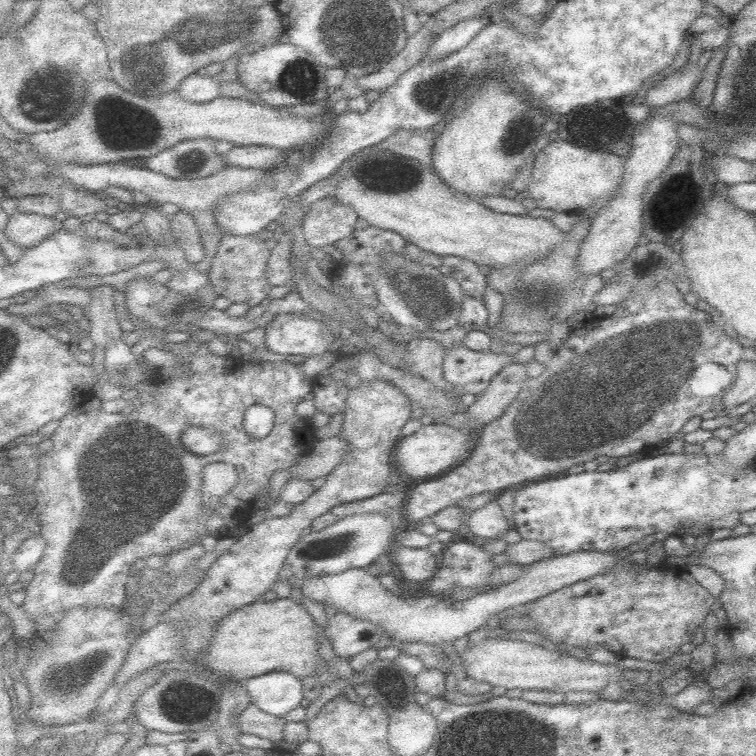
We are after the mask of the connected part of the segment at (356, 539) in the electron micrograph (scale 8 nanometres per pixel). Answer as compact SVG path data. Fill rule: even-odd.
M355 514L347 516L336 524L320 531L311 531L301 535L300 540L291 548L284 568L278 574L280 580L299 588L301 584L313 576L338 574L349 568L365 568L374 564L380 554L387 554L392 538L392 521L384 514Z

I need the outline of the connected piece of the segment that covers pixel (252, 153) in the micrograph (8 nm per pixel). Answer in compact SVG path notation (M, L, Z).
M234 146L223 156L225 166L272 171L284 161L285 153L272 147Z

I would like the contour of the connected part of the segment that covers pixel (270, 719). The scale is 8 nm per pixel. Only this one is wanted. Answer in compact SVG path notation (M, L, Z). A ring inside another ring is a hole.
M248 705L248 708L240 714L240 731L244 734L256 734L260 738L268 738L272 742L278 742L283 746L284 728L288 720L285 717L276 717L264 713L256 705Z

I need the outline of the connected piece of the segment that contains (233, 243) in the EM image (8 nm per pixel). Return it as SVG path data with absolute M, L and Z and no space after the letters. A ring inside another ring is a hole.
M267 229L250 236L222 236L214 264L207 272L209 283L215 286L218 295L228 297L232 303L243 302L251 307L270 295L273 286L266 279L266 266L278 242L275 236L275 232Z

